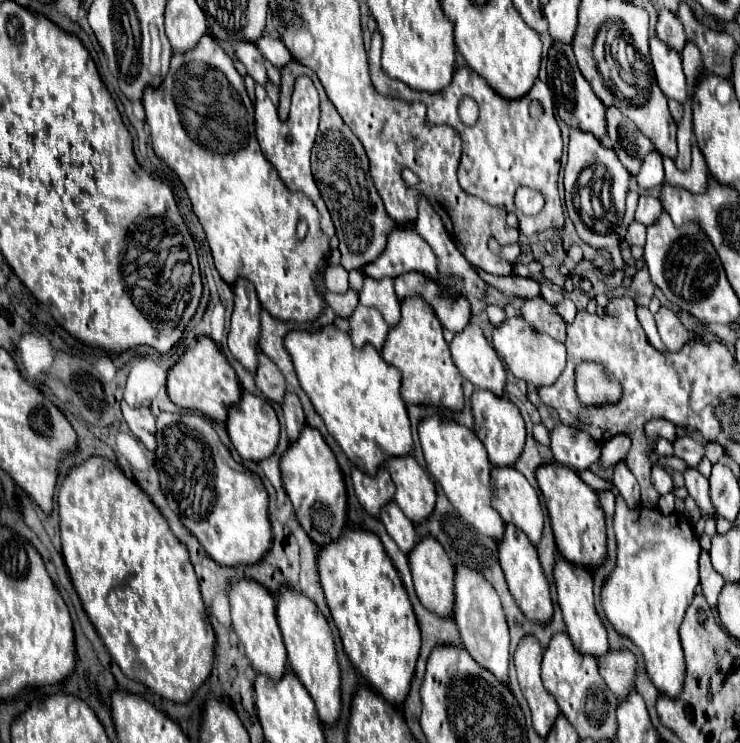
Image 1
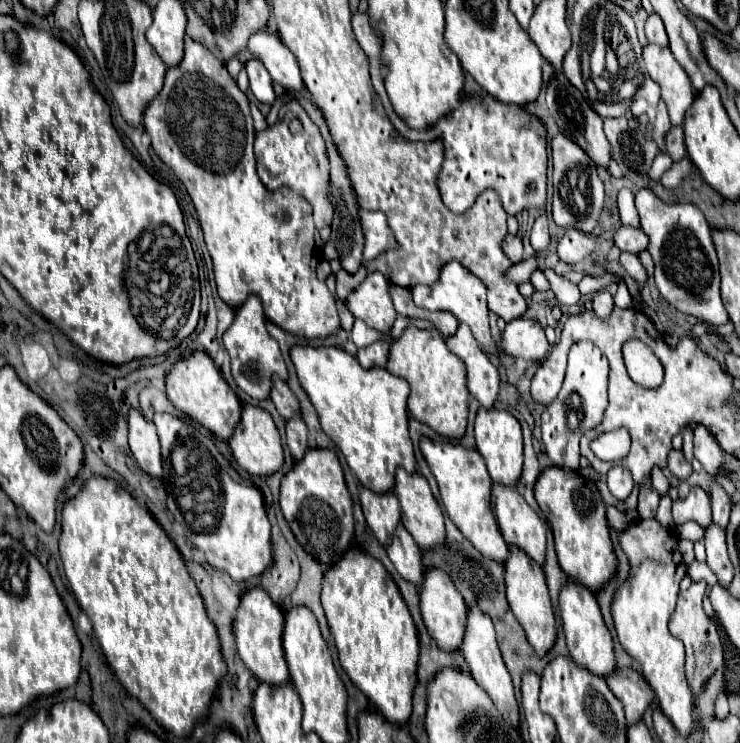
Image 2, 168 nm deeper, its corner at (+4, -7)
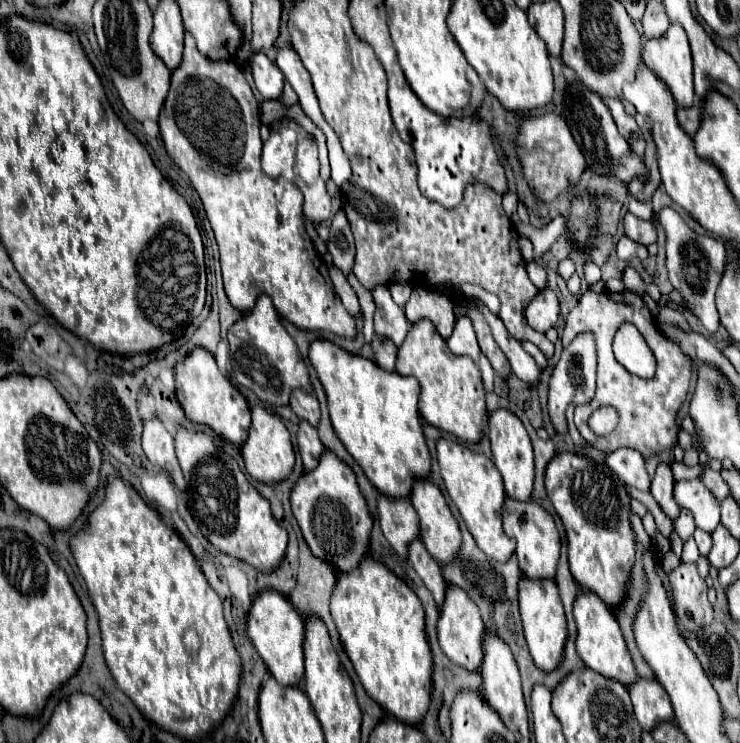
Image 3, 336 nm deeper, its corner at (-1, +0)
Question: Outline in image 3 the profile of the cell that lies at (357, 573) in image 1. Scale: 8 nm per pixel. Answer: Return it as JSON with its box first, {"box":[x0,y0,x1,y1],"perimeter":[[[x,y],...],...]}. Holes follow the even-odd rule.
{"box":[331,555,431,725],"perimeter":[[[365,555],[361,563],[337,579],[331,615],[341,643],[365,691],[399,721],[415,725],[423,719],[431,699],[431,649],[425,637],[423,605],[393,571]]]}

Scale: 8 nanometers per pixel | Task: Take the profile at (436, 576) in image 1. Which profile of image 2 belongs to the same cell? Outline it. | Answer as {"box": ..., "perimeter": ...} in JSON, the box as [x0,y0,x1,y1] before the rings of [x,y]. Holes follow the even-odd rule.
{"box":[420,570,468,652],"perimeter":[[[428,570],[420,588],[420,610],[424,616],[424,624],[428,626],[430,636],[434,638],[436,646],[440,650],[448,650],[448,652],[458,652],[464,640],[464,632],[466,632],[466,614],[468,614],[468,606],[464,602],[464,598],[460,598],[460,592],[452,586],[452,582],[448,582],[448,576],[442,570]]]}

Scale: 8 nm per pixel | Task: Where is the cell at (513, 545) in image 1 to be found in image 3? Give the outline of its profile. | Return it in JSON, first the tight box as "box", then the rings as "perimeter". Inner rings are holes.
{"box":[519,577,567,671],"perimeter":[[[521,577],[519,609],[521,609],[525,639],[527,639],[531,655],[533,655],[533,661],[543,671],[553,671],[563,657],[563,647],[565,647],[565,641],[567,641],[567,621],[565,621],[565,613],[563,613],[563,605],[561,605],[561,599],[559,599],[557,585],[549,583],[547,579],[545,581],[543,579],[533,581],[533,579]]]}

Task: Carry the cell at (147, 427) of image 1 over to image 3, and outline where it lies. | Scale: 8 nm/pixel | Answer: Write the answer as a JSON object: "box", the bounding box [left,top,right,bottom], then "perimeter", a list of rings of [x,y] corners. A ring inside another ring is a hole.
{"box":[141,417,185,491],"perimeter":[[[153,417],[153,419],[145,419],[143,421],[141,443],[143,443],[143,451],[145,451],[147,459],[155,467],[165,469],[173,477],[175,485],[183,491],[185,489],[185,479],[183,479],[181,467],[179,467],[177,457],[175,457],[173,435],[165,429],[165,425],[159,419]]]}

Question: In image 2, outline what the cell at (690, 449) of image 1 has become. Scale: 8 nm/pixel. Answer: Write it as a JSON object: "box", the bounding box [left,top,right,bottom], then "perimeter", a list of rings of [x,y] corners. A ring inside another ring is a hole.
{"box":[694,426,724,476],"perimeter":[[[704,426],[694,428],[694,456],[710,476],[724,472],[724,452]]]}

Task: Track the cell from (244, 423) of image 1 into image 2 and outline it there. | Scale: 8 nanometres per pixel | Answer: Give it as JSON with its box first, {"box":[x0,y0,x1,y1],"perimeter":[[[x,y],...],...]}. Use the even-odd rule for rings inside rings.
{"box":[230,406,284,476],"perimeter":[[[244,406],[242,408],[242,420],[238,422],[232,438],[230,438],[230,448],[236,458],[236,462],[250,474],[250,476],[270,476],[278,472],[284,464],[284,450],[282,450],[282,440],[278,434],[278,428],[272,420],[272,416],[256,406]]]}

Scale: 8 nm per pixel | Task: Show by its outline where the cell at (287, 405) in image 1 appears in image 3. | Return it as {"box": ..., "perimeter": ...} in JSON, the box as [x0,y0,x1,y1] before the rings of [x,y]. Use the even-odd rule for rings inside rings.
{"box":[297,421,325,471],"perimeter":[[[301,421],[299,431],[297,431],[297,447],[299,447],[301,459],[303,459],[305,471],[313,471],[317,467],[319,457],[325,451],[325,447],[317,435],[317,429],[311,423]]]}

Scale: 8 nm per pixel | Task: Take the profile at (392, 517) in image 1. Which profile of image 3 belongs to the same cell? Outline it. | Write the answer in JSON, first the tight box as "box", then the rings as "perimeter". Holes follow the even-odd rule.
{"box":[407,539,447,607],"perimeter":[[[415,539],[411,545],[409,545],[409,553],[407,553],[407,563],[417,571],[417,575],[421,577],[421,581],[425,583],[425,587],[431,591],[431,595],[435,597],[437,601],[437,607],[443,605],[443,599],[445,599],[445,589],[447,589],[447,583],[441,575],[441,567],[439,563],[427,553],[425,545]]]}

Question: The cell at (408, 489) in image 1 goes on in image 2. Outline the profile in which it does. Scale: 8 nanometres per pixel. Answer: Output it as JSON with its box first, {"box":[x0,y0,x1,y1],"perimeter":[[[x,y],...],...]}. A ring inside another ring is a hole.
{"box":[394,468,446,550],"perimeter":[[[400,468],[400,470],[396,470],[394,494],[398,496],[398,500],[402,504],[402,524],[410,532],[410,536],[414,538],[414,542],[422,550],[434,550],[440,544],[444,544],[444,540],[446,540],[444,516],[442,516],[442,510],[440,510],[438,502],[432,496],[432,490],[430,490],[426,478],[420,476],[420,474],[408,474],[408,472],[404,472]]]}

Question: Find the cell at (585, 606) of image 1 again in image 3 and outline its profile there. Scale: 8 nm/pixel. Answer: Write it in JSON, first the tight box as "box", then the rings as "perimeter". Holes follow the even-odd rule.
{"box":[573,591,637,685],"perimeter":[[[581,591],[573,603],[573,615],[575,615],[575,623],[577,623],[577,653],[583,659],[583,663],[605,675],[611,679],[617,679],[623,685],[631,685],[637,679],[631,655],[625,647],[625,639],[621,635],[621,629],[617,627],[617,619],[615,613],[611,611],[611,607],[607,607],[601,597],[593,591]]]}

